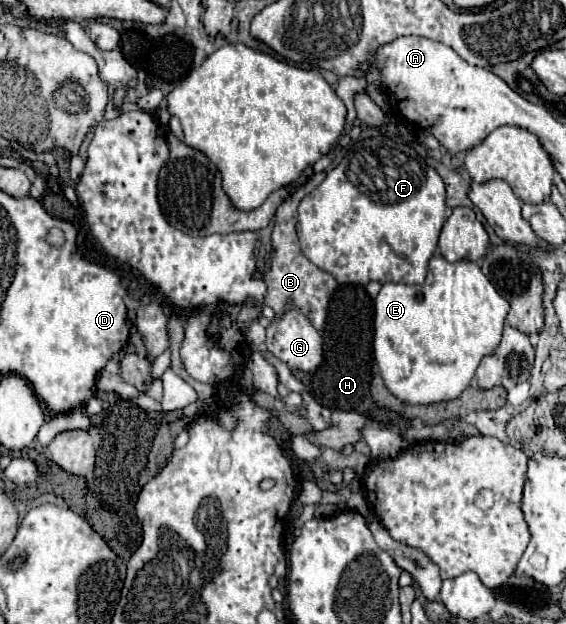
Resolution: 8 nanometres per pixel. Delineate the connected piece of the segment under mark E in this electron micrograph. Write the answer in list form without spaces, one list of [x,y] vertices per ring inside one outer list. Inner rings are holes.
[[[433,255],[421,287],[383,283],[375,297],[373,351],[385,387],[409,405],[457,399],[471,385],[481,359],[495,353],[507,313],[507,301],[471,261],[447,263]]]

